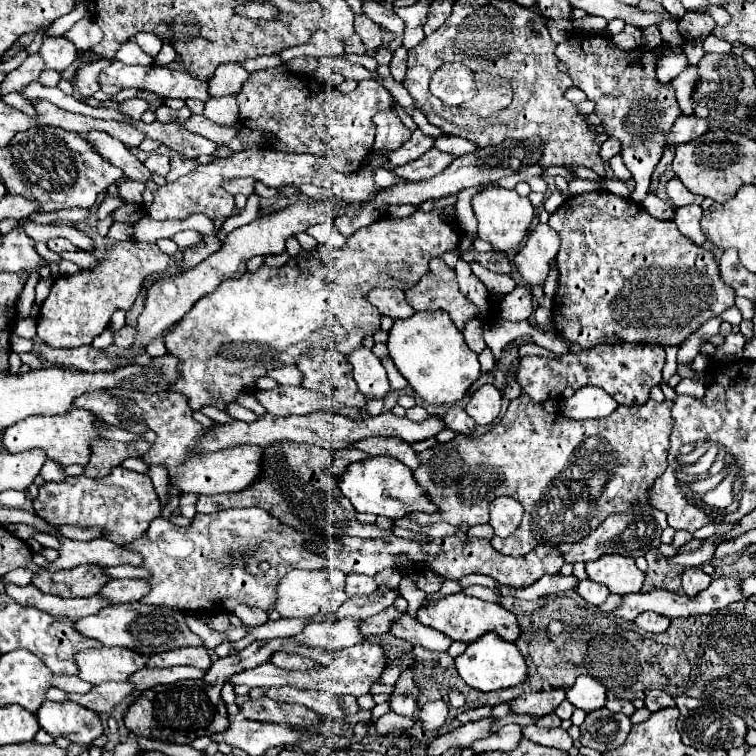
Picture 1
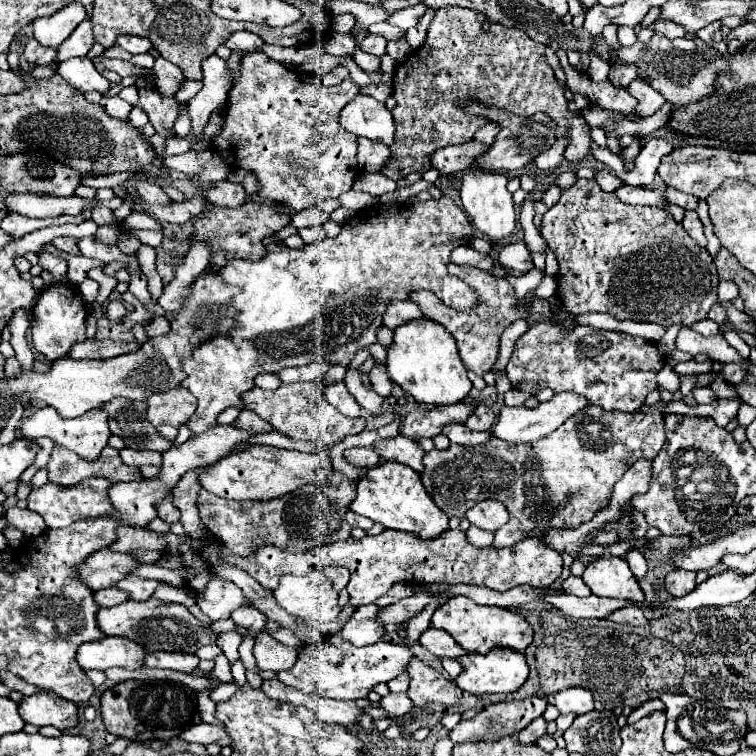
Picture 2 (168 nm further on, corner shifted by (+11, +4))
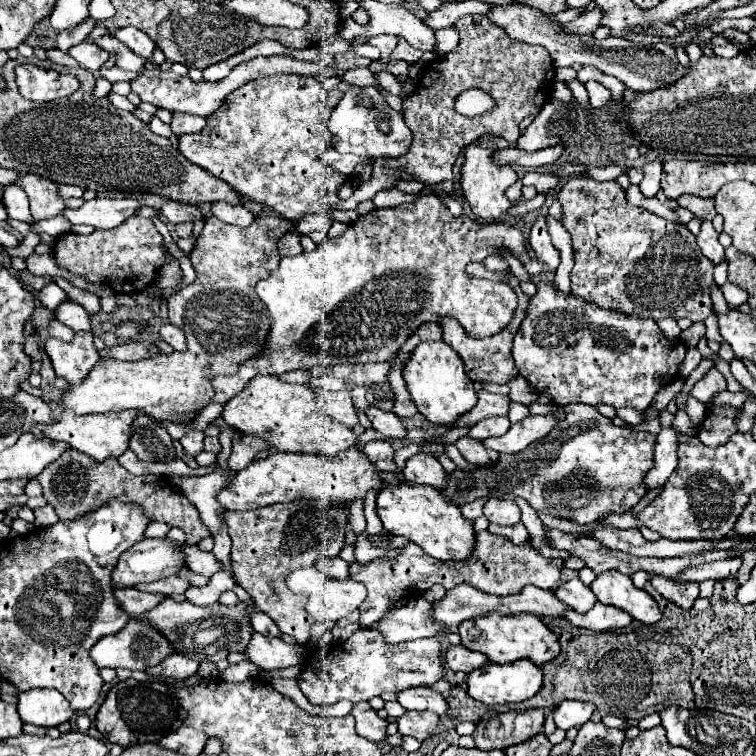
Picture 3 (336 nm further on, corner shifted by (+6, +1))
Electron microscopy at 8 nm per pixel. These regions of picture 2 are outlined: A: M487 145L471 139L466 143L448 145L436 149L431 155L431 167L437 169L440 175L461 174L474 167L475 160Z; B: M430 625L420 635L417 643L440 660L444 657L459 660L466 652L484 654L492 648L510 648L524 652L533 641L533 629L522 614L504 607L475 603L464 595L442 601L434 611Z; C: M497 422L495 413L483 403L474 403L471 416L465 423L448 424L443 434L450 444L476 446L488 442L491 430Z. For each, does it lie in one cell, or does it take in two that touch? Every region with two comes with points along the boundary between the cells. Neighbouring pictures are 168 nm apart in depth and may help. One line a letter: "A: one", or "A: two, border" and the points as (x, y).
A: one
B: two, border (430, 626), (445, 630), (466, 651)
C: two, border (462, 423), (473, 430), (487, 430), (490, 432)

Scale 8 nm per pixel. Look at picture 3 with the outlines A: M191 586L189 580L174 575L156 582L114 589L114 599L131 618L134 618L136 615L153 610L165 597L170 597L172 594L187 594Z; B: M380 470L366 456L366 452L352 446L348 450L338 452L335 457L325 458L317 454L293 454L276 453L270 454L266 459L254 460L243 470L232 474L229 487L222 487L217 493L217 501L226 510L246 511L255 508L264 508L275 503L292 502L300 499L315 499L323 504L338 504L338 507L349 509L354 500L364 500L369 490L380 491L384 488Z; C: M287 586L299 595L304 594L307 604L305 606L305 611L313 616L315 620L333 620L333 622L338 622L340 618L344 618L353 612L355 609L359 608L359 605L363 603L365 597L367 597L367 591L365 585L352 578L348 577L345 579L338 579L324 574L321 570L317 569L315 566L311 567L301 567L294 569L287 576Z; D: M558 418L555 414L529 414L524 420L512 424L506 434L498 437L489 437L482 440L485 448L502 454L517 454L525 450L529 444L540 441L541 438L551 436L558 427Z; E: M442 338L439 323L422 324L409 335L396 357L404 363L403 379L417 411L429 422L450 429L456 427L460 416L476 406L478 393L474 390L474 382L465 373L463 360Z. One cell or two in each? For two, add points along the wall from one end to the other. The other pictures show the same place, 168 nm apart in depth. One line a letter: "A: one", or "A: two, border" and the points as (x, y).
A: two, border (134, 587), (147, 592), (162, 593), (165, 596)
B: one
C: one
D: one
E: two, border (442, 339), (421, 341), (410, 353), (405, 363)

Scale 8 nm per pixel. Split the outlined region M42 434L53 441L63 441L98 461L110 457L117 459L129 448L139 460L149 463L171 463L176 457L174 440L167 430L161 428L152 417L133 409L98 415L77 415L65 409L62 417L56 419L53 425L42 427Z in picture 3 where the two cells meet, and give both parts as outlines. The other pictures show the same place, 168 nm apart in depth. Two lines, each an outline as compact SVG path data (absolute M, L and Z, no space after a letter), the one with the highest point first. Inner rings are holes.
M65 409L62 417L50 426L42 427L43 437L53 441L63 441L73 449L87 454L93 459L102 461L106 458L119 458L129 449L129 439L132 436L132 425L137 419L138 411L128 409L122 412L109 412L98 415L77 415Z
M138 411L132 425L129 448L139 460L149 463L171 463L175 460L175 447L172 437L161 428L152 417Z

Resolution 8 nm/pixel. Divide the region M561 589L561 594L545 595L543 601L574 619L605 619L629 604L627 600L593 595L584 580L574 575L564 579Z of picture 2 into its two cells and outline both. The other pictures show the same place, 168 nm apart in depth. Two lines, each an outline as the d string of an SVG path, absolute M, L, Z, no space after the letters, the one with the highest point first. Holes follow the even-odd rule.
M570 575L568 579L564 579L561 589L562 593L576 595L576 597L588 597L588 595L592 594L592 591L584 583L584 580L574 575Z
M565 593L545 595L543 601L574 619L592 619L595 617L605 619L612 615L612 612L629 604L627 600L617 600L617 598L612 597L597 597L593 594L588 595L588 597L576 597L576 595Z

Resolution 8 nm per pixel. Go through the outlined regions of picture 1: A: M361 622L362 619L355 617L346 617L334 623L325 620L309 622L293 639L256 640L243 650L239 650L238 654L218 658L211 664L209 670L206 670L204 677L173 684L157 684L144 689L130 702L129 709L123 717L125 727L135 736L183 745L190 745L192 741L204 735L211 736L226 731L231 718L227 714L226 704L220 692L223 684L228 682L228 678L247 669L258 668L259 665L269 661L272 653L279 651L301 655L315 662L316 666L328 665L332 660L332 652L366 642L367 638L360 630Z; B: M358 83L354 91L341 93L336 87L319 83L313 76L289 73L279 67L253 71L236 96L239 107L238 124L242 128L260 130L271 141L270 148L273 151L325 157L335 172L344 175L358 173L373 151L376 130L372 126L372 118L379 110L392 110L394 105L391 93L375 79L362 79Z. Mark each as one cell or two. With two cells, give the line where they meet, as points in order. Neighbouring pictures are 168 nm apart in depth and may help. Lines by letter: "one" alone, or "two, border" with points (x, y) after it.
A: two, border (293, 639), (299, 644), (319, 646), (331, 652)
B: one

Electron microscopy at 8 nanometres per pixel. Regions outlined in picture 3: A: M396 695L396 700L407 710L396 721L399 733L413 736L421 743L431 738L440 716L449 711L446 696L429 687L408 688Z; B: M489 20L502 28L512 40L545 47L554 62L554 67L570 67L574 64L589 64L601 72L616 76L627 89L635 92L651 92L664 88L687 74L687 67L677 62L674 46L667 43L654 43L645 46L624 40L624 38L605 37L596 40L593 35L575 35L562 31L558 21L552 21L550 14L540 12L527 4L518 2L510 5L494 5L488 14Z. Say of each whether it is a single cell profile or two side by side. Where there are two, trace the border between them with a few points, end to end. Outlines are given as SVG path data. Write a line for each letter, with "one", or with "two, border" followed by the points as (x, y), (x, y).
A: two, border (407, 711), (429, 710), (439, 716)
B: one

